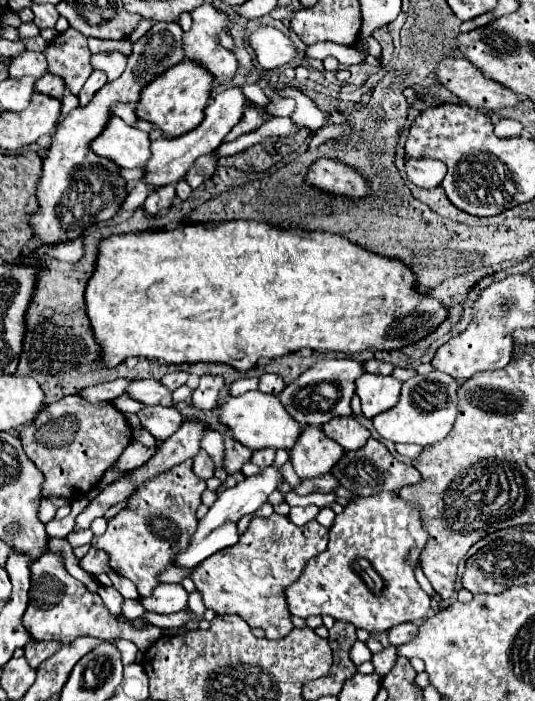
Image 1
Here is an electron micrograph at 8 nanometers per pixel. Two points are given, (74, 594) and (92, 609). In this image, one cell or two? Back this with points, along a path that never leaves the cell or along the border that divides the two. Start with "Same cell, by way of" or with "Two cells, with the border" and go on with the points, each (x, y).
Same cell, by way of (88, 618)

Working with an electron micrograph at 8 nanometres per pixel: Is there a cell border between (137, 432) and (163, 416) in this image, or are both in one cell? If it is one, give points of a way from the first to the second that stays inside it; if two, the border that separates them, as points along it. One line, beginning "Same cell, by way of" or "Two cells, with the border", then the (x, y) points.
Two cells, with the border (142, 427), (147, 429), (159, 443)

